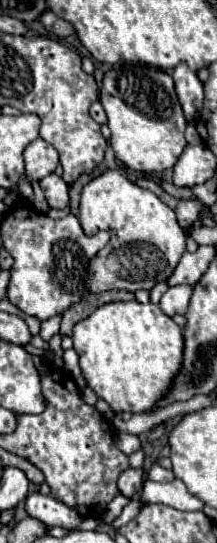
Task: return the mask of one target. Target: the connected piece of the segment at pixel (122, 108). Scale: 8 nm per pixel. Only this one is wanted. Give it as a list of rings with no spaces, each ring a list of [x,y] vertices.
[[[142,63],[116,65],[104,73],[100,103],[108,115],[108,127],[112,131],[110,145],[126,167],[144,173],[174,167],[186,147],[186,119],[170,73]]]

